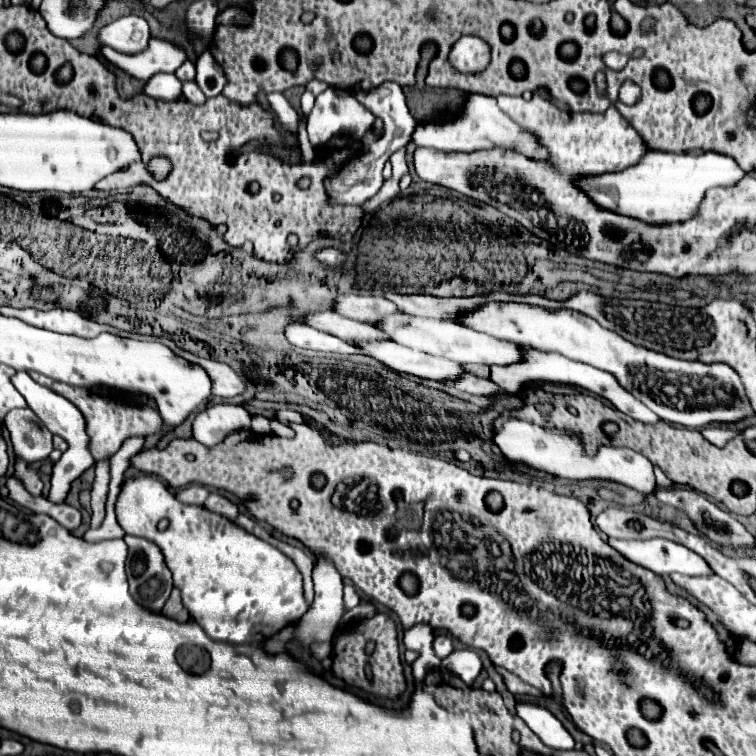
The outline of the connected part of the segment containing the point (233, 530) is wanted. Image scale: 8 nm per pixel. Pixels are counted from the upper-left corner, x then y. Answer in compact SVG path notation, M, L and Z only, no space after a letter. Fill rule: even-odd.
M134 476L122 484L116 498L116 518L126 534L148 538L160 546L174 576L174 586L182 592L182 604L188 608L190 618L196 620L212 640L230 644L262 644L308 610L302 594L302 574L286 554L204 506L182 504L164 482L154 476ZM162 520L168 522L164 528L160 526Z

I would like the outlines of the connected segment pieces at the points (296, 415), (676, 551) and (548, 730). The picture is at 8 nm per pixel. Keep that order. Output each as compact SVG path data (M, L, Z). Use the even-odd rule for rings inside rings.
M288 408L276 410L276 412L274 412L274 418L276 418L280 424L284 424L284 426L288 426L288 424L306 424L306 418L304 418L300 412L288 410Z
M610 538L608 544L618 550L630 562L652 570L654 574L668 576L672 572L686 574L686 576L700 576L712 574L710 566L692 550L684 548L682 544L668 542L662 538L654 540L616 540Z
M520 704L520 718L528 724L528 728L554 750L572 750L574 738L566 732L562 722L538 704Z

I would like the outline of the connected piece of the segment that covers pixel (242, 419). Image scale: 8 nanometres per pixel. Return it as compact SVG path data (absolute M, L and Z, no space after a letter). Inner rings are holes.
M216 404L202 410L192 422L192 436L204 446L220 444L228 434L250 428L252 414L244 406Z

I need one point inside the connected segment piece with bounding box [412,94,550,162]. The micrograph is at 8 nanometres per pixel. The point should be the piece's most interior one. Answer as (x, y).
(482, 125)

